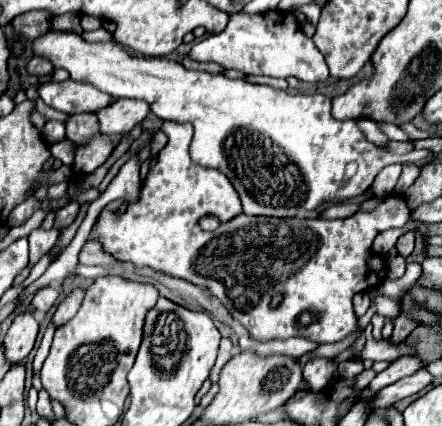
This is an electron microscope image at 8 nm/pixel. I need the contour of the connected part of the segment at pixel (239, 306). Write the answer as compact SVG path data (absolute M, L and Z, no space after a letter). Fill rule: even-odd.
M163 122L163 132L169 136L169 142L167 142L167 146L159 152L159 156L157 156L157 166L153 166L153 170L149 172L147 182L143 182L139 200L137 200L135 204L127 206L125 214L121 214L121 216L117 216L115 212L103 210L103 212L99 214L95 226L93 226L91 236L99 238L101 244L103 244L103 248L105 248L107 252L111 252L115 258L123 260L123 262L133 262L135 266L151 266L151 268L155 268L155 270L159 270L159 272L165 272L165 274L189 280L189 282L193 282L193 284L205 284L205 286L209 286L211 292L213 292L213 296L217 296L217 298L223 302L223 306L233 314L233 318L239 320L239 322L249 330L251 338L255 338L257 342L287 340L287 338L293 338L293 336L295 336L295 338L307 338L307 340L317 342L317 344L331 344L331 342L345 340L347 336L353 336L353 334L357 336L357 334L361 334L361 328L359 328L359 324L357 324L357 316L355 316L351 298L353 298L353 294L363 292L363 290L367 290L367 288L373 288L373 286L377 286L377 284L381 282L383 274L375 272L375 270L369 266L369 260L371 260L371 244L373 244L373 240L375 240L375 236L377 236L379 232L389 230L389 228L395 228L395 226L405 226L405 224L407 224L409 212L411 212L411 210L407 208L405 198L403 198L403 196L397 196L397 194L395 194L395 196L389 194L375 210L371 210L371 212L359 210L359 212L355 212L353 216L349 216L349 218L339 218L339 220L317 220L317 218L297 218L297 216L295 216L295 218L289 218L289 220L281 220L281 218L247 216L247 214L237 216L237 214L241 212L241 202L239 202L239 196L237 196L233 184L229 184L229 180L223 176L223 172L217 172L217 169L213 168L201 168L201 166L193 164L193 160L191 160L191 156L189 156L189 144L191 144L191 138L193 138L193 124L191 124L191 122ZM205 214L215 214L215 216L219 216L221 222L225 222L225 224L221 224L215 232L205 232L205 230L201 230L198 225L199 218L205 216Z

